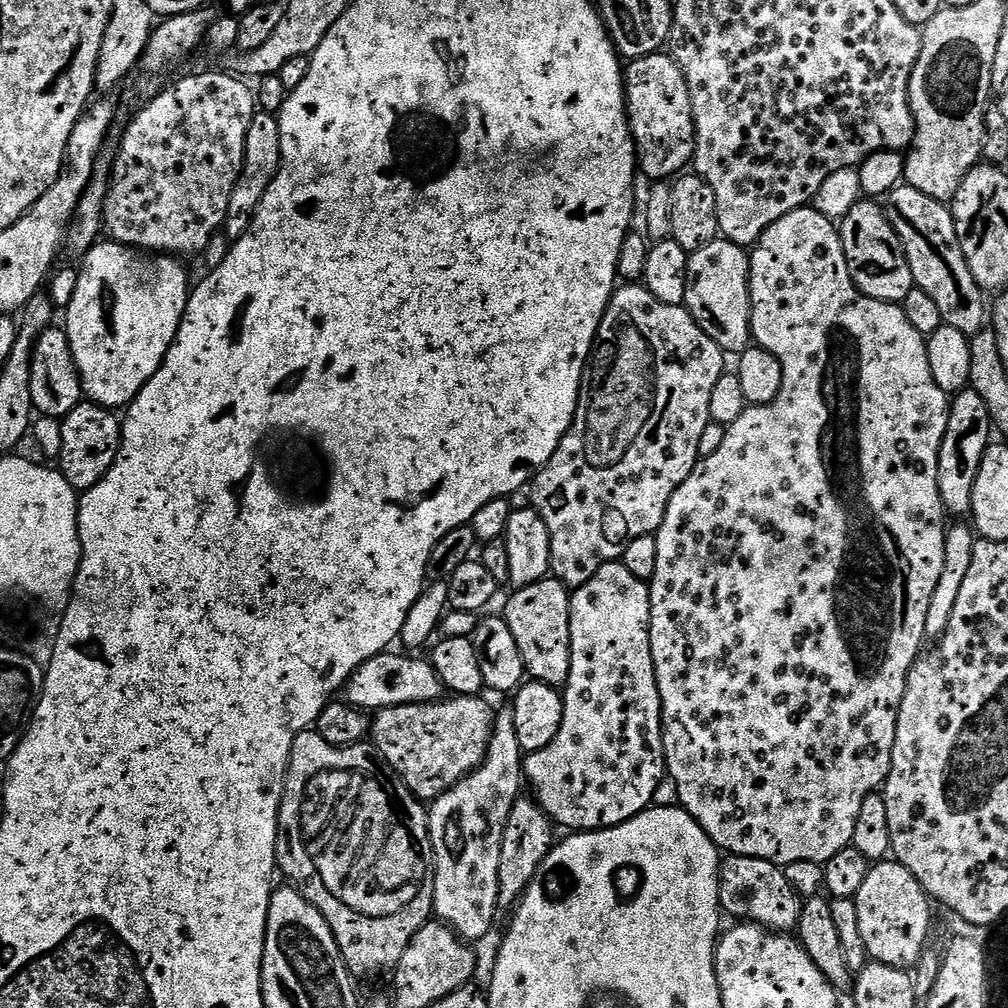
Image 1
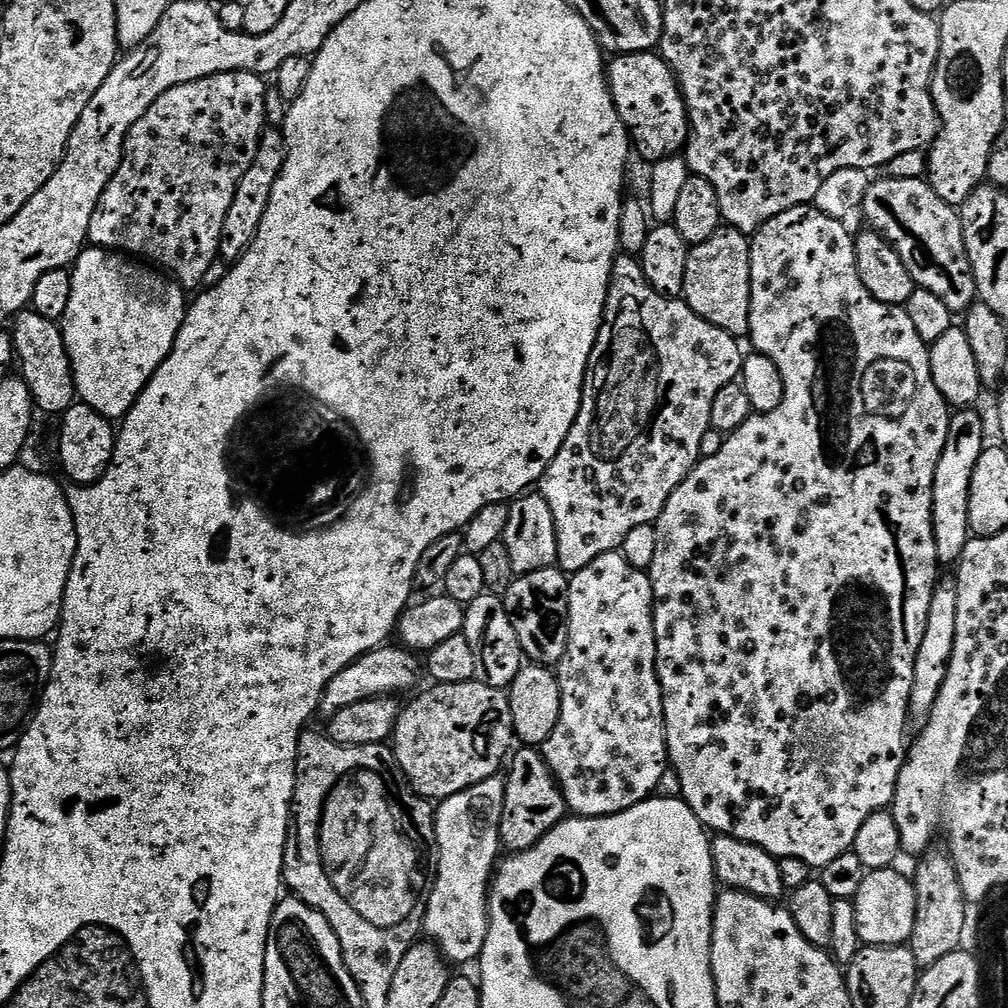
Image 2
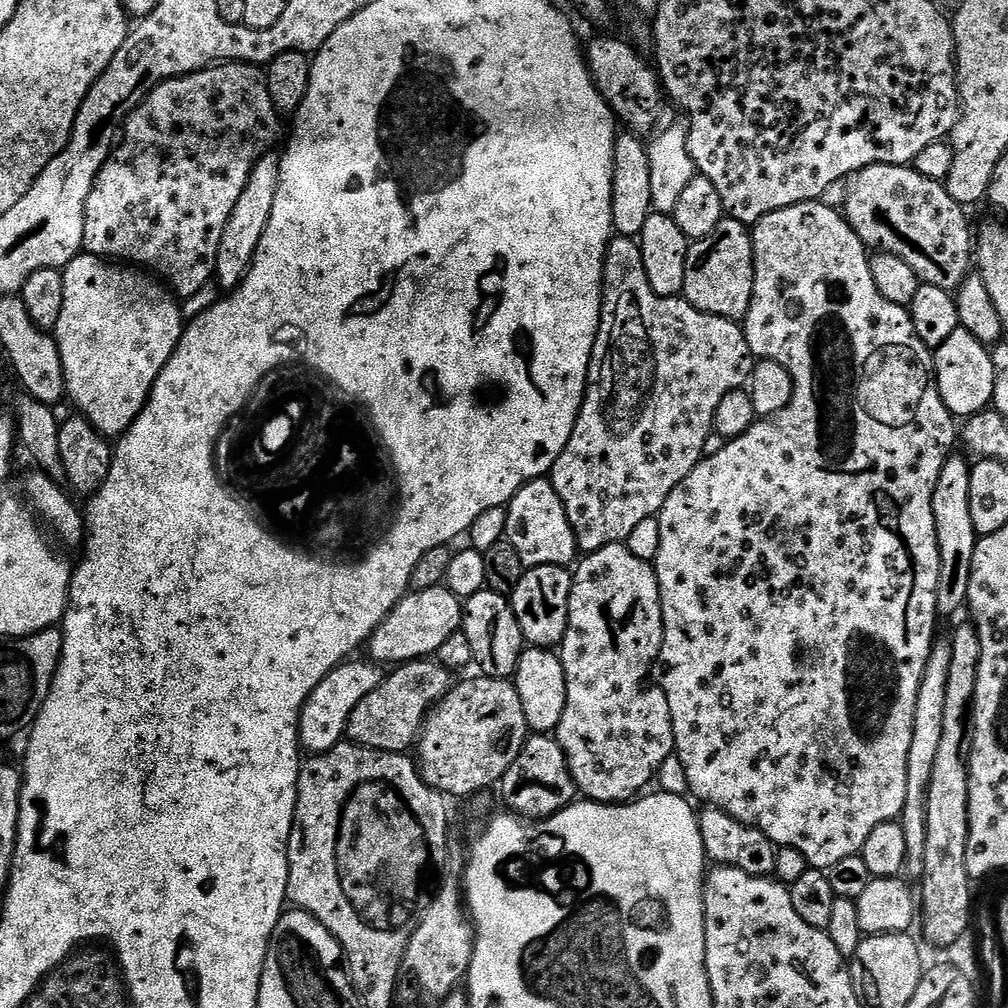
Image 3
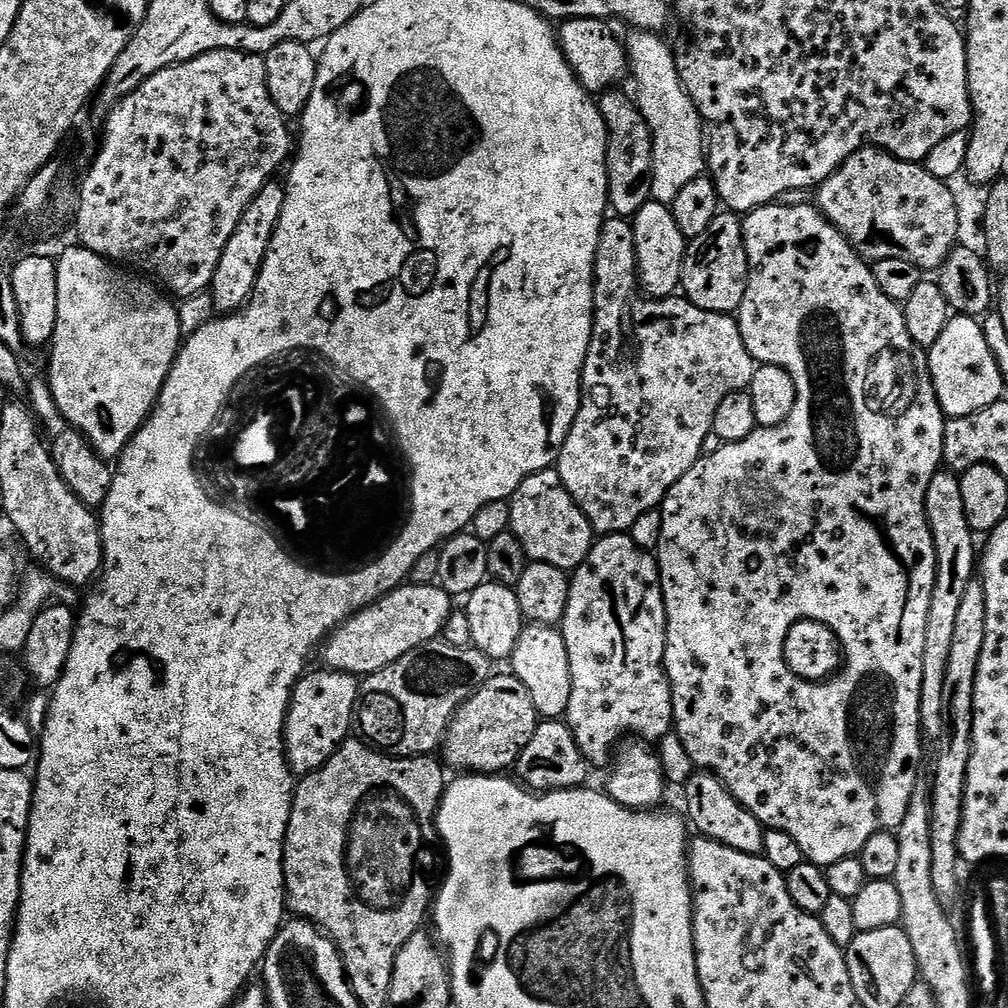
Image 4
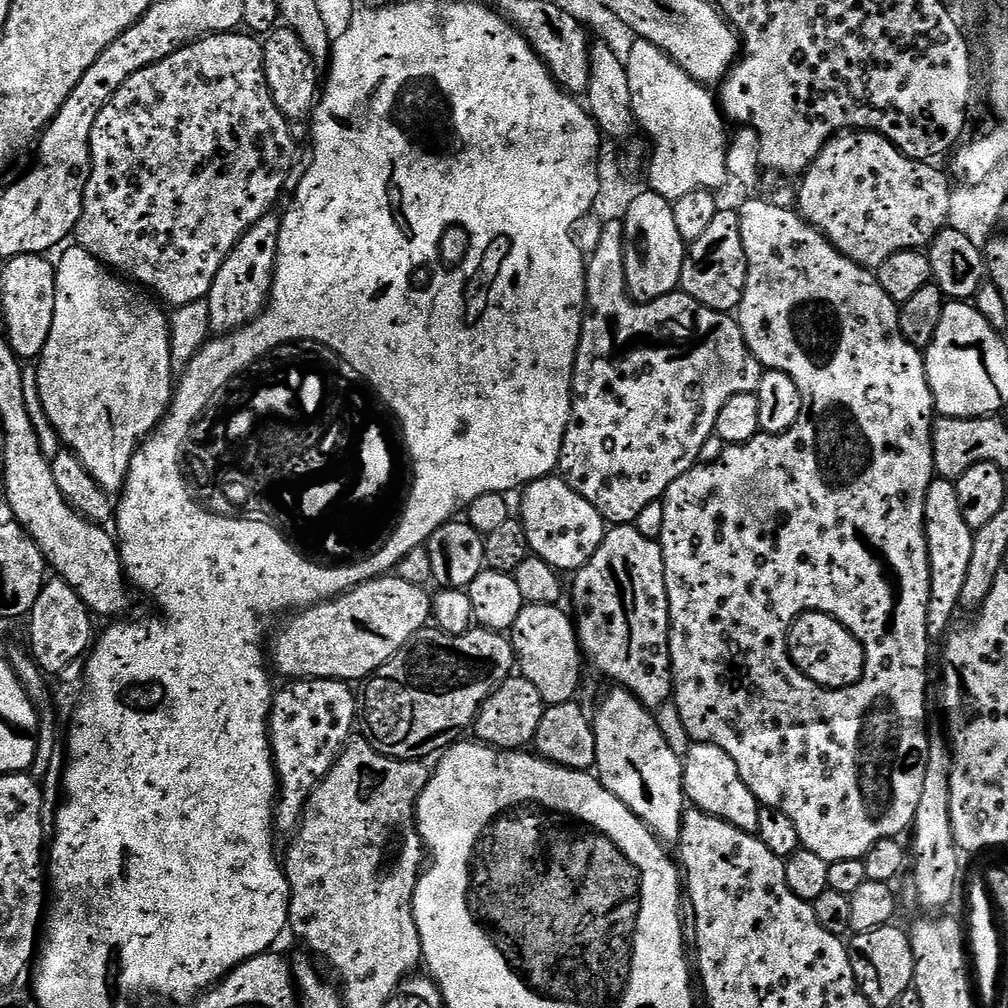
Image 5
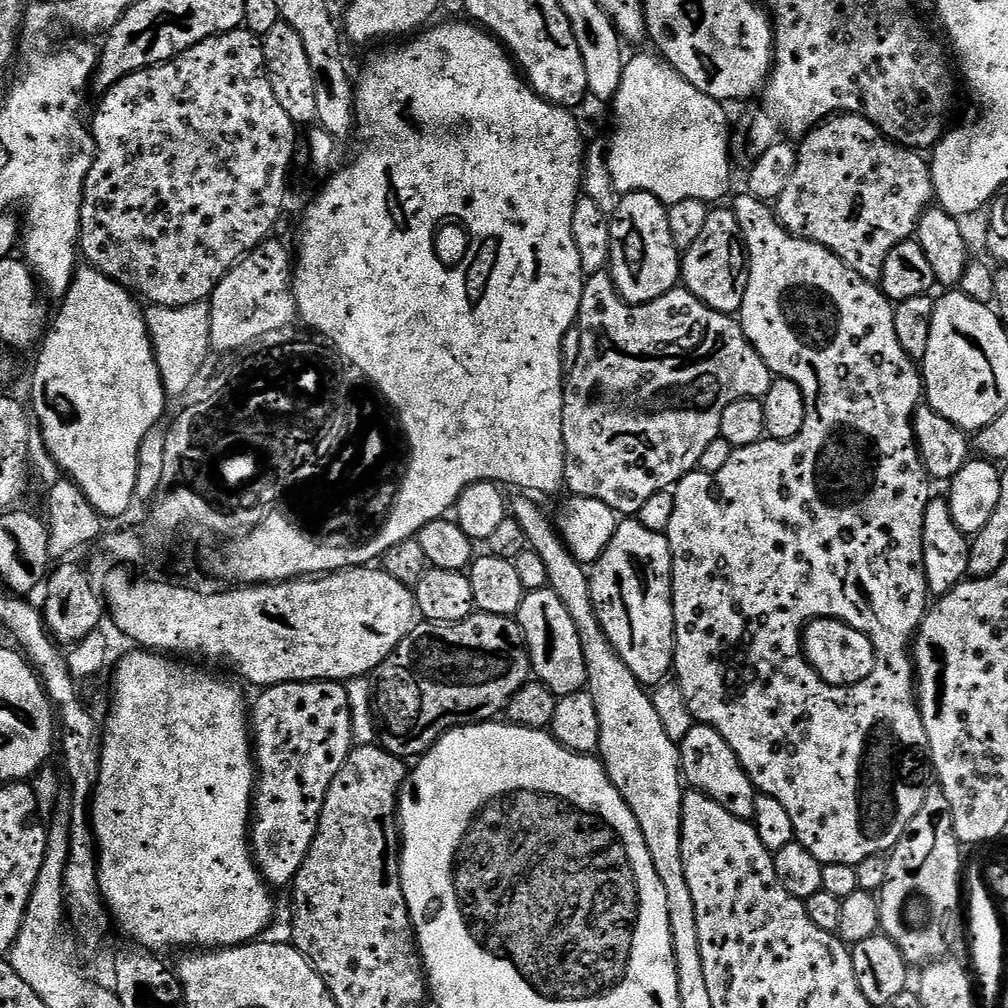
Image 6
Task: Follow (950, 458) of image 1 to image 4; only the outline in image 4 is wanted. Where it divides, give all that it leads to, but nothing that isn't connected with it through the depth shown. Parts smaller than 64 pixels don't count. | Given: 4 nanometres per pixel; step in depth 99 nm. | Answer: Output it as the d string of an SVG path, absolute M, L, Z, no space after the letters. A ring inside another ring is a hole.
M941 470L936 473L936 477L930 482L930 490L926 490L924 509L928 515L928 525L932 531L932 541L936 547L936 585L932 591L932 597L930 598L930 618L926 618L926 650L924 651L924 657L922 658L922 694L920 695L920 730L925 741L930 740L930 742L936 742L939 738L939 734L942 732L942 696L945 689L947 663L950 659L950 646L954 639L955 620L958 615L959 606L962 603L962 597L966 595L966 586L970 586L970 582L973 580L974 573L978 568L978 544L976 548L975 542L972 541L972 539L974 539L973 530L966 522L966 510L962 506L962 486L960 485L957 473L949 472L947 470Z

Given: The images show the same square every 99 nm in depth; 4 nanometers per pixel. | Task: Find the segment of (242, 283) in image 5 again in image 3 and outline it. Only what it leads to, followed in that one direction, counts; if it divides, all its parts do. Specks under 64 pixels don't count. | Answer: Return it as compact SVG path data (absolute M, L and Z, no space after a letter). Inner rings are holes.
M270 150L256 163L254 170L250 170L250 182L246 182L246 190L242 190L242 195L234 206L234 214L230 214L230 222L226 222L226 230L222 230L214 280L215 283L220 283L224 290L240 285L250 270L252 259L258 250L258 242L262 242L262 234L266 234L266 222L270 222L279 185L280 156Z

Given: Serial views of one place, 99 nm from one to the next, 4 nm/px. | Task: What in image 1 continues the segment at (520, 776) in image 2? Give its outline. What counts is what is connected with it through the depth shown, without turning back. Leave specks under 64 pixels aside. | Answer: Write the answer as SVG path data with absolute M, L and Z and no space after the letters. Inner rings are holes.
M521 798L513 802L506 830L502 834L502 854L498 862L498 909L515 909L520 897L530 886L534 874L538 874L538 866L542 866L548 852L554 847L552 831L552 820L542 811L535 799Z

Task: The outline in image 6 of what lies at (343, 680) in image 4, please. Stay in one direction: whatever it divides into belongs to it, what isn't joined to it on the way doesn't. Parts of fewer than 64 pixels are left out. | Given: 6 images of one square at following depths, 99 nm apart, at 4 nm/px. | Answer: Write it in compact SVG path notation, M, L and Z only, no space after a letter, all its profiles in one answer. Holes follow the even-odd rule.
M310 680L307 684L275 684L259 693L256 705L250 708L250 732L254 737L256 761L256 791L254 793L254 819L250 824L252 859L261 876L269 885L291 885L298 874L326 802L326 790L334 782L334 774L342 770L354 743L351 732L351 708L343 683L330 680Z

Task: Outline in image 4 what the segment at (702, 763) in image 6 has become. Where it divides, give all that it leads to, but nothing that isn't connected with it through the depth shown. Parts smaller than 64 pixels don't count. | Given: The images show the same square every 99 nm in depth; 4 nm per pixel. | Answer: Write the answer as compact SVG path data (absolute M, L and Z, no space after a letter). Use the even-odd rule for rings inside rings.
M696 770L683 786L682 793L688 803L687 823L693 829L696 827L700 836L722 842L734 850L742 850L744 854L764 855L764 825L754 818L754 814L750 814L750 810L746 810L746 806L738 802L738 798L734 798L734 794L714 773Z

